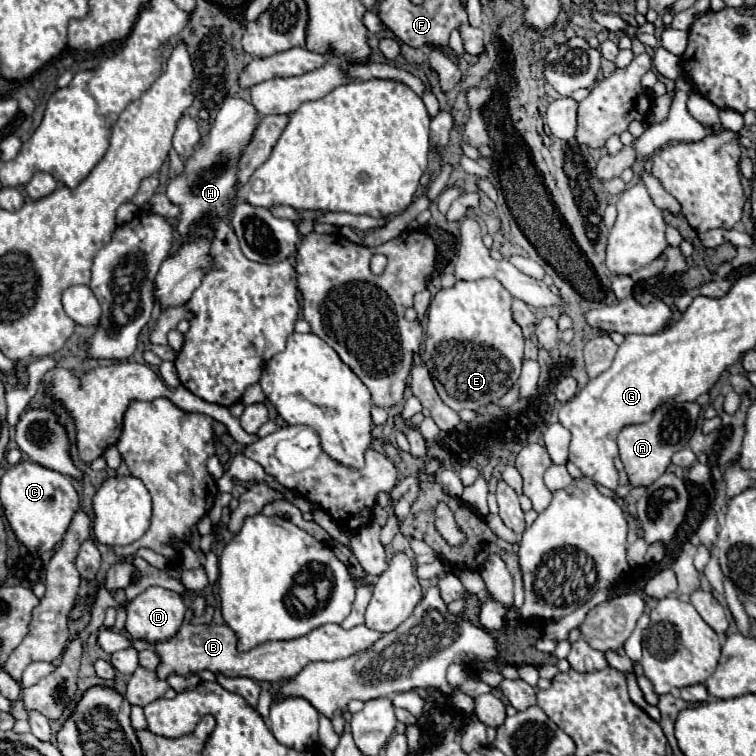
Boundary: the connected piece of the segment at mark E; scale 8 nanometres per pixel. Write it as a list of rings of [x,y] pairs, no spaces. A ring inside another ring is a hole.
[[[483,278],[475,282],[457,282],[453,288],[439,290],[431,300],[427,312],[427,328],[425,328],[425,354],[423,362],[431,372],[433,384],[441,400],[453,410],[481,410],[487,404],[497,404],[497,400],[507,394],[519,380],[521,362],[523,362],[523,332],[521,326],[513,320],[511,314],[511,294],[503,288],[503,284],[495,278]]]

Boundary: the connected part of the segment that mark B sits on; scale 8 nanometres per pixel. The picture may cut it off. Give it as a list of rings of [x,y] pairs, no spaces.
[[[187,608],[183,626],[175,634],[175,638],[159,644],[147,644],[139,640],[131,640],[131,646],[137,651],[152,649],[161,656],[161,664],[157,668],[159,678],[167,678],[169,674],[181,674],[187,672],[199,672],[199,670],[211,670],[221,672],[223,676],[247,676],[257,682],[279,682],[295,678],[309,662],[317,660],[339,660],[347,658],[351,654],[357,654],[361,650],[371,648],[381,634],[377,630],[367,628],[365,624],[355,626],[351,630],[343,630],[339,624],[325,624],[301,638],[293,640],[273,640],[259,644],[247,652],[237,650],[237,634],[229,626],[217,626],[217,624],[191,624],[192,610]]]

